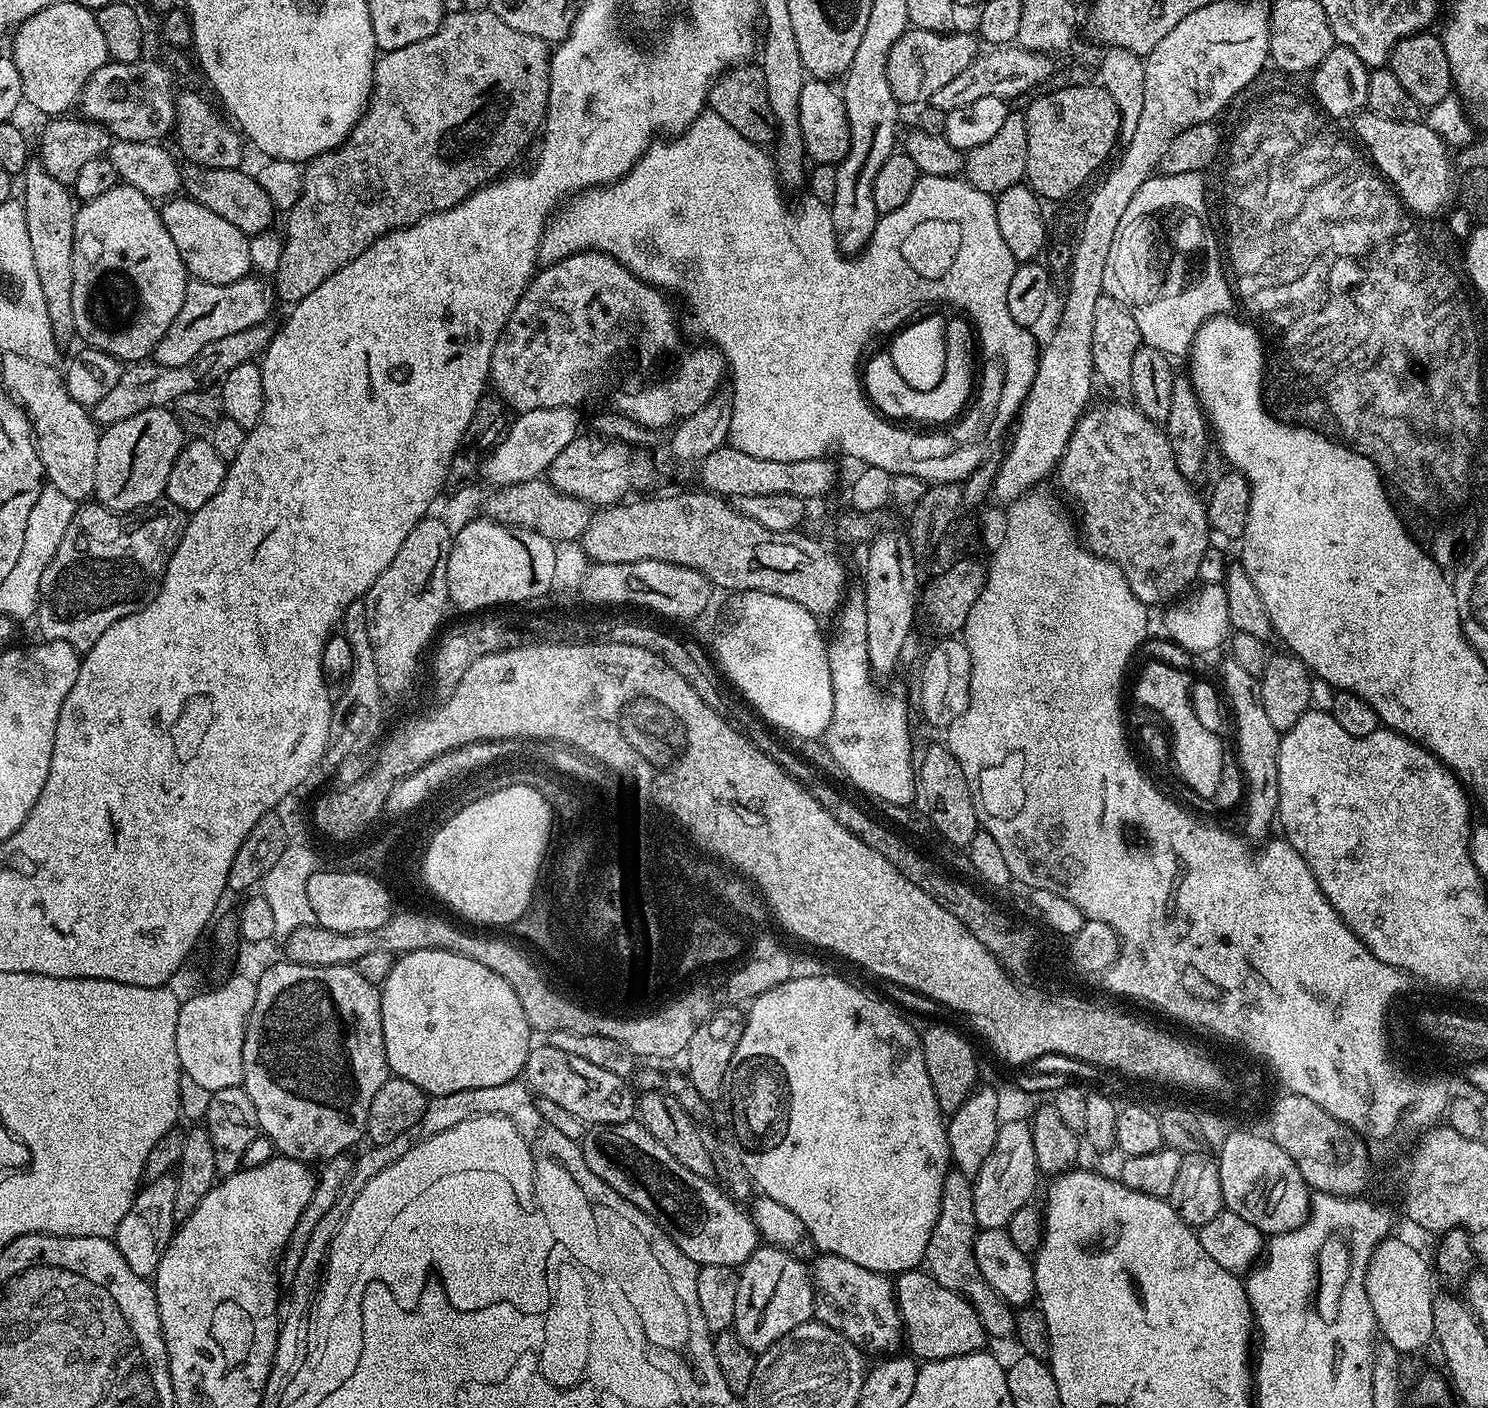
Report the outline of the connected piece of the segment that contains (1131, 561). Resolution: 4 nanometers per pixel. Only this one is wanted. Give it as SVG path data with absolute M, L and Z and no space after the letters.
M1111 402L1112 404L1100 404L1089 407L1084 415L1077 420L1074 430L1070 434L1070 442L1064 451L1064 457L1058 465L1060 472L1060 484L1064 487L1064 492L1070 499L1076 500L1080 507L1080 520L1078 516L1078 528L1082 533L1083 543L1094 553L1095 556L1104 556L1107 560L1112 560L1122 570L1126 582L1130 582L1130 590L1143 604L1155 606L1155 604L1167 605L1175 601L1177 597L1185 591L1184 587L1200 574L1200 563L1202 554L1210 546L1210 529L1208 526L1208 509L1202 496L1195 492L1193 485L1184 477L1182 470L1178 470L1178 462L1174 458L1174 450L1168 441L1168 434L1159 423L1151 421L1146 414L1140 412L1139 408L1128 402Z

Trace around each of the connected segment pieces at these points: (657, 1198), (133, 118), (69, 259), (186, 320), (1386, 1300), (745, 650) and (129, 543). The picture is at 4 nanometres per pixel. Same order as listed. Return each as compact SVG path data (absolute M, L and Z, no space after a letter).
M629 1122L589 1127L584 1133L582 1147L586 1166L590 1166L590 1170L602 1178L602 1182L612 1186L627 1202L644 1211L696 1265L736 1268L754 1254L758 1247L758 1233L751 1215L745 1209L743 1212L731 1195L728 1197L718 1185L712 1184L716 1182L709 1177L694 1174L694 1170L686 1170L686 1166L682 1166L682 1162L678 1162L678 1158L674 1158L674 1154L670 1154L670 1150L666 1150L666 1146L654 1138L654 1134L647 1132L643 1124Z
M142 58L133 64L109 62L89 78L78 101L78 112L85 120L104 124L116 140L160 142L176 127L178 88L172 85L172 72L156 60Z
M29 159L28 167L22 173L24 179L24 213L26 230L30 233L30 251L34 253L34 266L38 269L38 282L42 282L42 294L46 297L46 308L50 313L50 322L54 330L57 345L64 346L77 339L74 322L74 218L78 207L69 185L58 182L54 174L44 167L39 159Z
M189 279L182 310L178 310L178 318L170 322L170 330L166 330L162 342L158 342L155 363L186 366L186 362L190 362L190 358L194 358L194 354L199 354L205 346L210 346L210 342L218 342L218 338L226 338L226 334L238 334L238 330L250 330L250 326L265 323L272 312L274 292L271 287L264 288L262 281L252 279L229 284Z
M1394 1236L1385 1237L1371 1256L1370 1266L1367 1267L1366 1288L1377 1329L1385 1343L1394 1346L1401 1354L1420 1350L1433 1341L1432 1302L1436 1290L1435 1287L1432 1288L1432 1276L1434 1277L1434 1272L1429 1259L1427 1262L1418 1249Z
M738 592L729 600L732 601L728 604L728 613L724 616L724 625L721 626L720 633L716 636L716 654L714 653L723 675L727 677L728 680L730 678L736 683L737 690L740 691L770 723L777 724L778 727L785 728L786 731L793 732L794 735L801 736L804 740L816 740L819 736L821 739L821 737L827 733L830 722L832 721L832 715L834 714L834 686L830 678L830 662L828 661L826 636L825 633L824 636L820 633L821 621L813 616L810 610L806 610L806 606L791 601L790 598L782 598L778 594L770 594L769 592Z
M99 502L77 507L62 542L58 542L58 554L50 558L50 566L46 566L42 574L38 609L41 637L66 642L83 654L114 626L114 622L146 607L160 592L164 571L184 533L185 523L184 511L177 504L167 502L157 502L135 514L111 512Z

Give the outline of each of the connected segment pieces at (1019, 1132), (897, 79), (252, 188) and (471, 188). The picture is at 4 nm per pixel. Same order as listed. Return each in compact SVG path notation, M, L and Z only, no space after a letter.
M1027 1119L1006 1121L999 1125L997 1140L989 1156L981 1164L972 1180L974 1190L974 1218L981 1229L1007 1229L1010 1218L1014 1218L1014 1210L1029 1203L1036 1192L1036 1179L1042 1173L1034 1154L1034 1138L1032 1126Z
M910 26L902 34L902 38L894 42L888 55L886 78L890 78L890 90L897 104L901 106L923 105L930 100L932 95L941 90L946 82L953 81L962 70L966 69L966 66L970 66L976 60L977 37L971 31L970 33L960 31L931 32Z
M188 164L182 172L182 188L191 199L206 206L206 210L214 210L214 214L238 226L238 230L250 238L269 231L273 227L272 219L278 216L278 209L272 205L255 175L247 176L240 168L203 168L197 164Z
M449 11L444 21L430 34L430 38L422 38L422 42L414 42L411 46L402 46L402 50L390 50L383 53L376 61L376 69L372 75L372 93L368 105L360 116L359 122L354 126L351 134L334 150L326 154L318 154L313 160L303 165L304 185L298 202L286 213L288 220L288 233L283 233L283 248L281 262L274 273L274 292L289 302L306 298L313 290L318 290L330 274L342 270L346 262L358 258L358 254L366 251L378 238L387 232L410 226L422 218L455 204L461 204L468 196L484 187L485 184L497 179L501 174L507 173L513 167L512 163L520 156L520 151L541 131L544 115L548 112L548 91L550 90L550 48L543 40L530 34L522 34L522 30L514 30L514 26L506 26L502 18L498 18L492 11L487 12L457 12Z

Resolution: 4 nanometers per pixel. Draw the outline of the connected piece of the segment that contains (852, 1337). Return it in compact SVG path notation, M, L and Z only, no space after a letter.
M827 1254L817 1255L817 1260L810 1264L812 1275L812 1289L816 1291L814 1298L814 1316L820 1323L838 1330L850 1342L854 1342L857 1348L865 1353L884 1352L880 1354L892 1354L901 1347L904 1336L904 1324L900 1320L900 1311L896 1305L896 1294L894 1284L883 1272L866 1270L866 1266L858 1266L855 1262L846 1262L846 1258L829 1256Z

